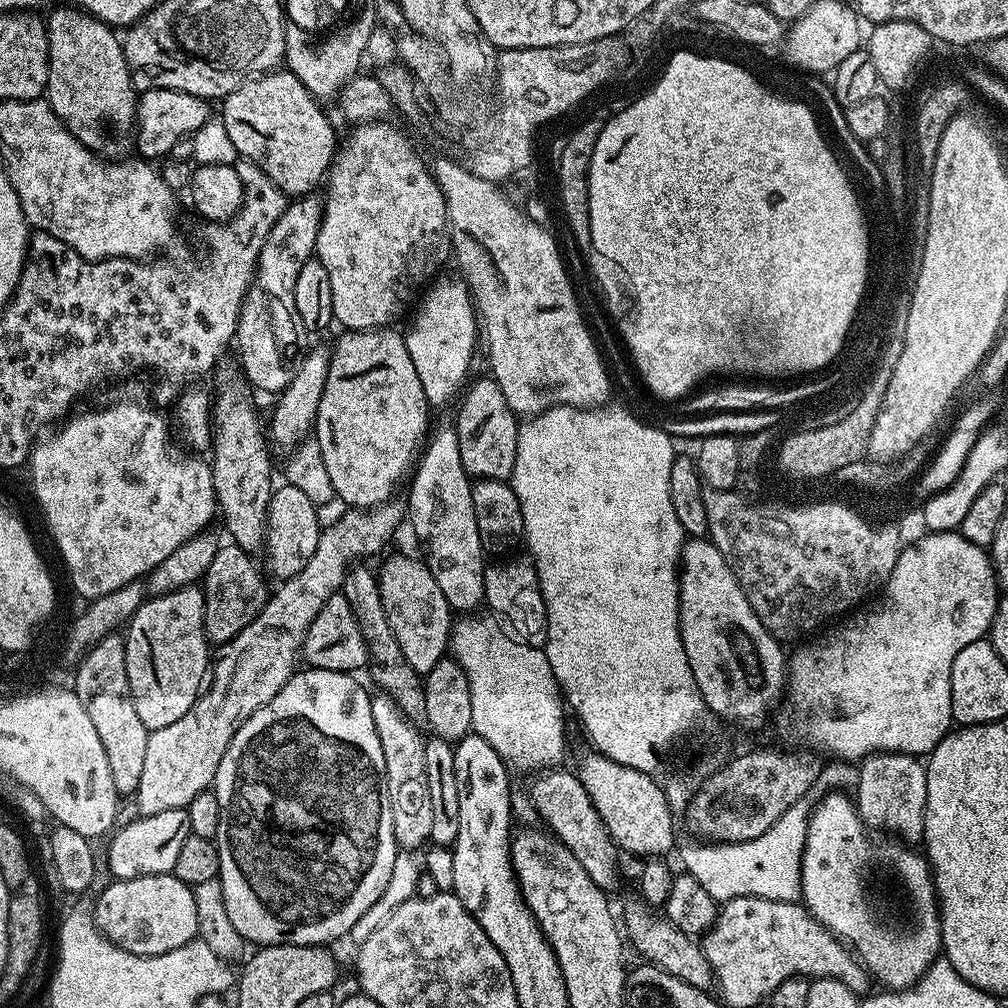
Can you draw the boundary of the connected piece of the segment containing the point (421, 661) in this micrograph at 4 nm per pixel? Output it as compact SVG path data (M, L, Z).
M392 556L381 568L378 568L382 606L386 606L386 618L390 618L390 630L394 630L394 638L398 638L398 646L402 646L402 654L410 666L421 674L427 674L438 666L438 662L445 659L450 648L450 637L454 623L454 613L448 607L446 594L434 582L434 574L430 574L423 559L412 556Z

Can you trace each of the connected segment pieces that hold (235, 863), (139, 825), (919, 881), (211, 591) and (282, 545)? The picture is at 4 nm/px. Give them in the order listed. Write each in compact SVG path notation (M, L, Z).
M305 667L297 671L288 680L286 686L266 706L254 710L246 722L234 734L226 754L222 754L222 762L216 771L214 791L218 798L220 821L214 837L214 843L220 859L220 875L222 898L226 906L226 914L230 914L230 922L234 922L234 930L242 934L249 945L267 946L270 944L297 944L303 948L331 945L331 940L339 936L347 937L351 933L354 922L378 902L382 890L386 890L386 882L390 882L390 874L394 870L394 862L398 855L398 845L394 838L394 818L390 810L390 794L386 782L386 762L382 758L382 742L378 742L378 730L374 730L374 718L370 714L372 696L356 681L355 675L334 670Z
M188 809L162 810L162 814L150 814L135 819L125 828L117 827L114 835L107 841L108 868L113 872L111 875L118 880L129 880L139 876L171 874L174 862L178 862L182 842L186 842L186 838L192 835Z
M836 790L833 796L828 796L808 816L808 833L806 834L806 846L802 854L802 866L800 867L800 895L802 903L808 909L809 914L822 925L827 932L832 933L837 940L843 942L858 957L861 964L868 970L869 977L874 978L884 990L903 992L906 988L913 988L924 975L926 970L934 963L942 952L940 943L940 905L936 898L936 885L932 882L931 867L923 855L915 847L905 846L896 838L880 838L875 840L873 833L862 822L862 818L856 813L855 803L844 796L845 793Z
M231 542L221 543L220 549L214 554L214 562L210 562L210 570L206 570L202 587L204 589L204 632L208 635L208 643L212 646L223 646L230 643L240 631L264 608L264 603L268 601L270 588L264 585L264 580L260 577L260 572L256 569L256 564L251 555L243 552L242 549Z
M285 483L284 488L277 487L268 504L268 522L264 534L264 552L268 556L268 568L277 576L277 581L290 579L310 558L314 558L314 550L318 546L318 538L322 531L317 505L302 494L294 485Z

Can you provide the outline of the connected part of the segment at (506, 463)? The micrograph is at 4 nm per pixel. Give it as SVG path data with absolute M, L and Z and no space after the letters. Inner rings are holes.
M485 378L477 384L472 386L470 384L459 404L460 409L456 412L454 427L458 434L458 450L462 454L462 466L467 470L469 477L476 480L507 481L514 470L520 430L518 418L510 410L496 381Z

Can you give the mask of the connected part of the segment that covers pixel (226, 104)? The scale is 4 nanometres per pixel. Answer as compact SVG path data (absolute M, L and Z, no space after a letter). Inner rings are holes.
M273 70L247 80L238 90L231 92L222 101L224 113L222 119L226 126L226 134L230 134L230 142L234 142L237 153L243 159L254 162L282 189L285 196L299 198L317 191L316 187L325 183L328 169L336 159L338 145L336 132L328 121L317 99L308 92L306 86L289 70Z

